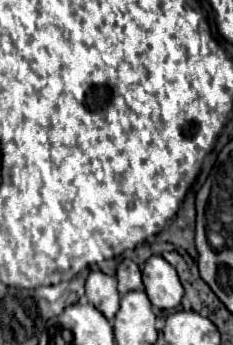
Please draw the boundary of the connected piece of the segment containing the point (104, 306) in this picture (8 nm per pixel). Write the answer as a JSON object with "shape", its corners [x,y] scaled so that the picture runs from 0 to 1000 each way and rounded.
{"shape":[[[386,788],[369,806],[369,858],[464,928],[489,928],[515,893],[515,858],[498,841],[498,806],[446,788]]]}

